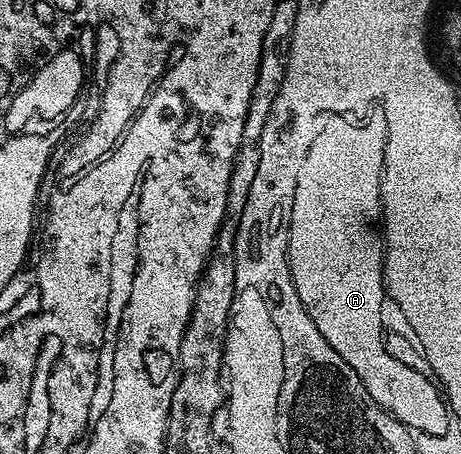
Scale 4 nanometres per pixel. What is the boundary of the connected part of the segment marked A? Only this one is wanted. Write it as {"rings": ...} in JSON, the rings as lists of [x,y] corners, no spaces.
{"rings":[[[330,114],[318,126],[317,136],[311,141],[311,149],[307,149],[307,157],[303,161],[303,169],[299,169],[299,181],[295,181],[295,201],[291,205],[291,221],[289,222],[289,272],[291,281],[295,285],[295,293],[299,293],[299,301],[303,301],[303,309],[315,321],[315,329],[323,333],[327,345],[359,373],[359,381],[375,397],[375,401],[389,415],[394,415],[404,427],[414,433],[423,435],[442,435],[445,432],[445,411],[441,411],[441,399],[433,395],[433,387],[421,379],[421,375],[413,375],[413,371],[405,371],[405,367],[397,367],[385,351],[381,351],[381,339],[377,339],[377,303],[381,303],[381,243],[377,243],[377,231],[373,231],[373,223],[377,223],[377,171],[381,171],[381,143],[385,143],[385,123],[381,119],[373,119],[369,127],[353,127],[353,123],[346,121],[344,114]]]}

